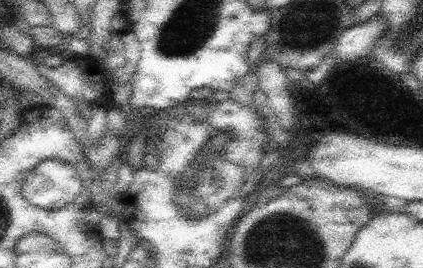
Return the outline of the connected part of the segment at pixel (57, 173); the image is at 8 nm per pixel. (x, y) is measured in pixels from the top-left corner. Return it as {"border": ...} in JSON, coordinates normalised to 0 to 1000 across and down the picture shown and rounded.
{"border":[[[109,593],[66,638],[52,720],[85,772],[147,780],[184,735],[189,646],[170,608]]]}

